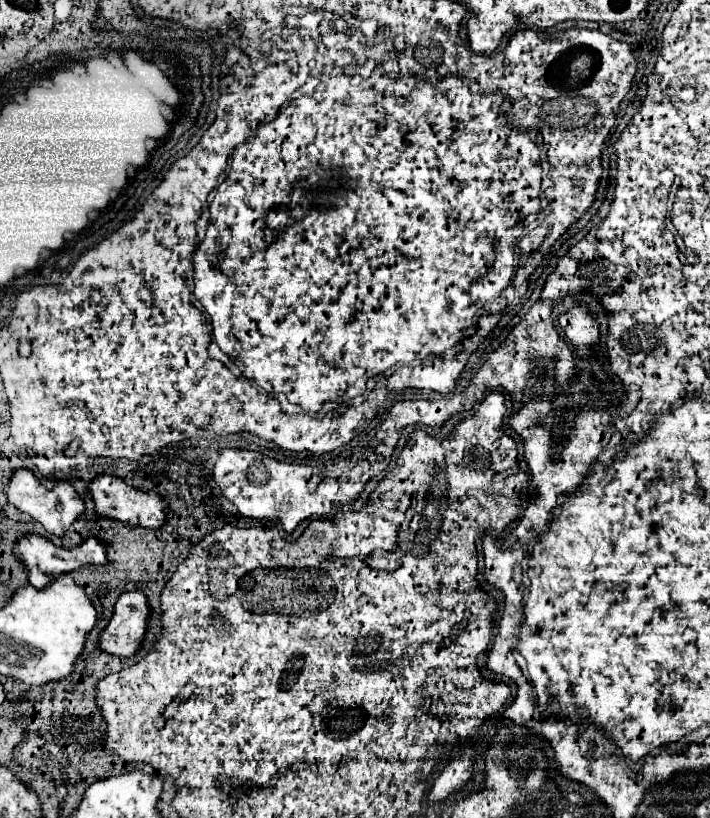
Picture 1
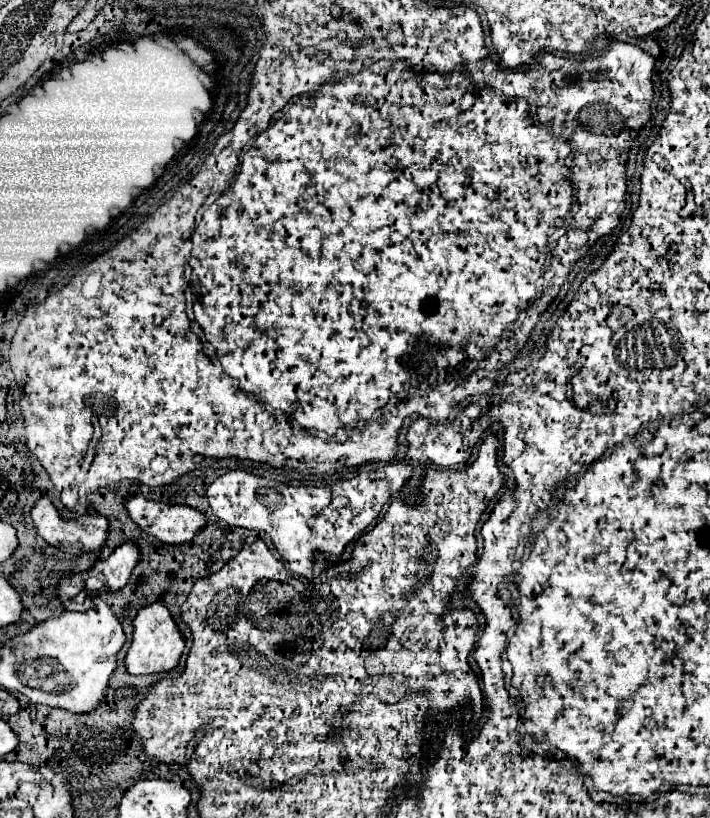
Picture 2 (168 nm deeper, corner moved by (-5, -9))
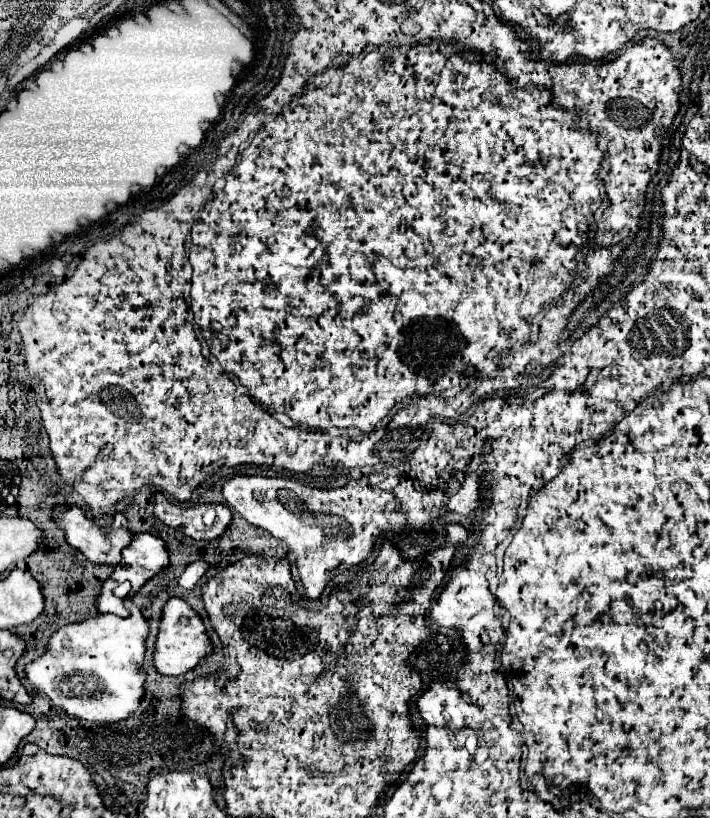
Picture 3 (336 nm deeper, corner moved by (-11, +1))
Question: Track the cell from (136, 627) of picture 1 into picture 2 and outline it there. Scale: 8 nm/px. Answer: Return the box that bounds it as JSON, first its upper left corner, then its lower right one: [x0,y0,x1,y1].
[125,602,185,674]

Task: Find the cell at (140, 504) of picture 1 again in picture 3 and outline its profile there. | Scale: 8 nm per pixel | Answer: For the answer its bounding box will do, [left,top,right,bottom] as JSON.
[155,492,231,540]

